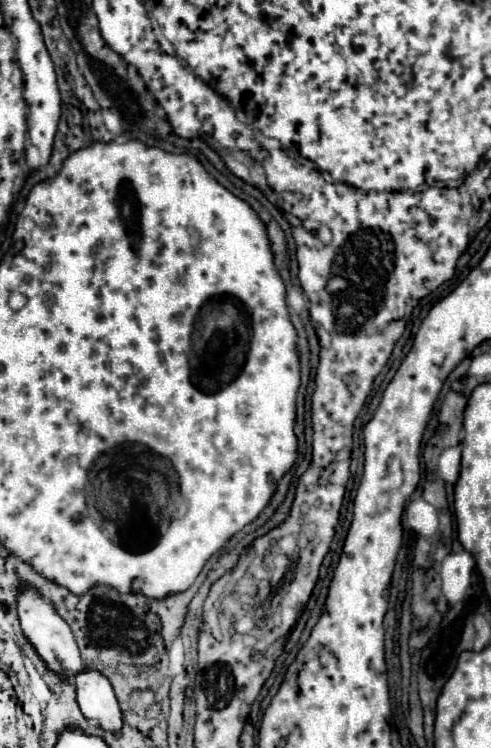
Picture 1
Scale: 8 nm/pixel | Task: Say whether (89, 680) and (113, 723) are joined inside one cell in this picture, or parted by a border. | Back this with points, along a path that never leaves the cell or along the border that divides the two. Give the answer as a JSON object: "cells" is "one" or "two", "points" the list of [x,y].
{"cells":"one","points":[[97,702]]}

